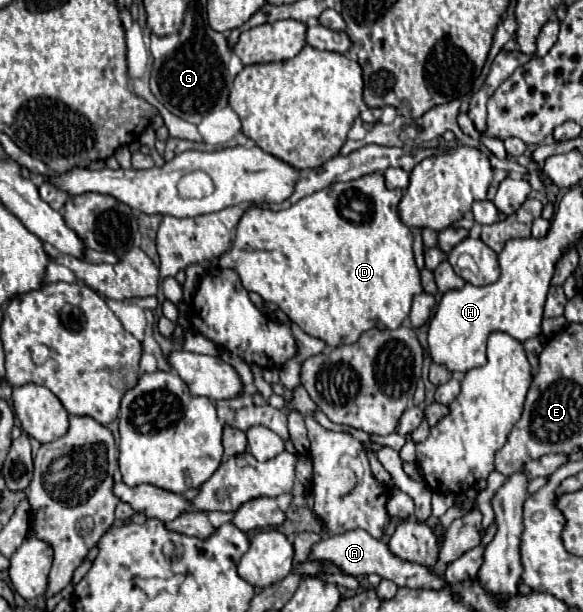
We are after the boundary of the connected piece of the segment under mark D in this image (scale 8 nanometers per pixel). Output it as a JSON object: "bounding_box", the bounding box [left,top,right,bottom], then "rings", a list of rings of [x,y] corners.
{"bounding_box":[220,172,422,348],"rings":[[[374,172],[374,174],[366,174],[358,180],[350,180],[350,182],[336,182],[320,192],[314,192],[302,200],[298,200],[296,204],[292,204],[286,210],[280,212],[272,212],[272,210],[262,210],[256,206],[250,206],[244,216],[240,218],[240,224],[236,226],[236,238],[232,242],[230,252],[220,256],[220,268],[234,268],[240,274],[240,280],[244,284],[244,288],[248,292],[256,292],[260,294],[266,302],[276,304],[294,324],[298,324],[308,336],[320,338],[324,340],[328,346],[336,348],[342,344],[350,344],[356,342],[360,338],[362,332],[370,330],[370,328],[378,328],[378,330],[394,330],[398,326],[404,324],[404,320],[410,314],[410,304],[414,294],[422,292],[422,284],[420,284],[420,272],[416,268],[414,262],[414,252],[412,252],[412,232],[410,228],[398,218],[398,202],[402,200],[402,190],[388,190],[384,186],[384,176]]]}

